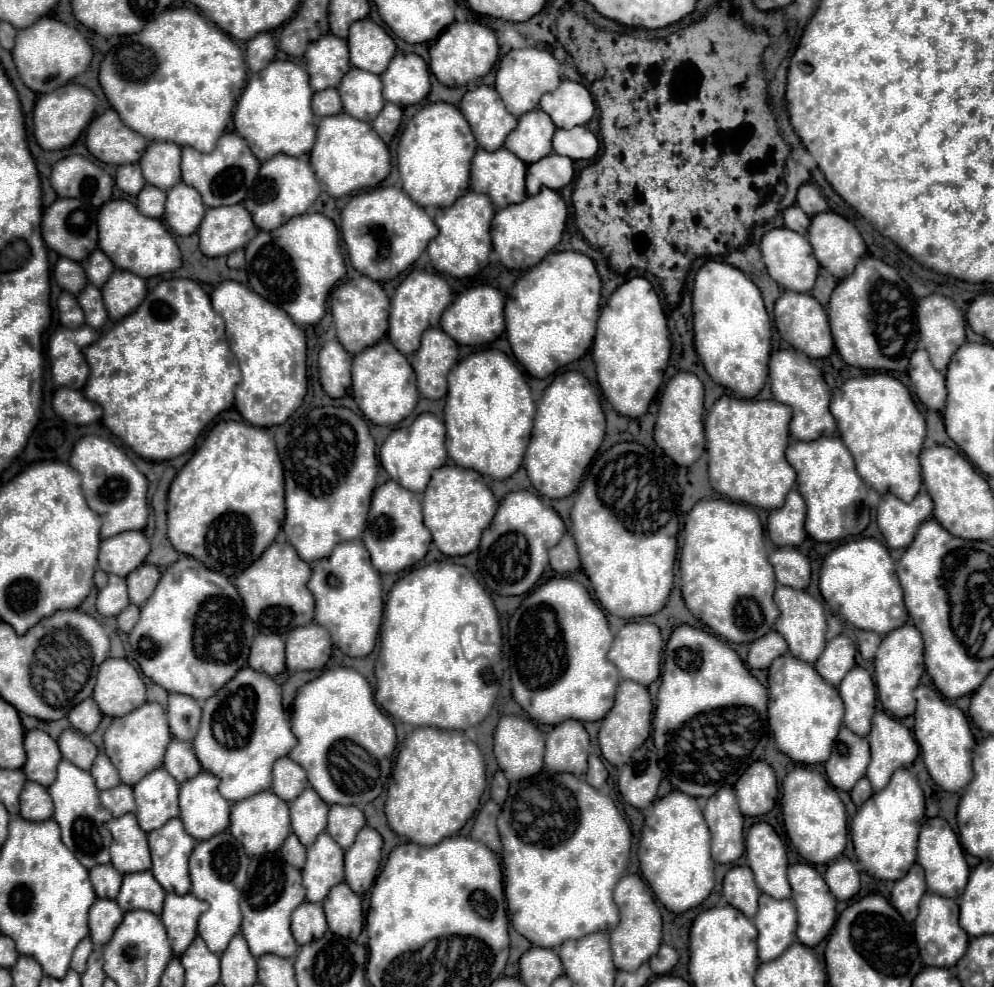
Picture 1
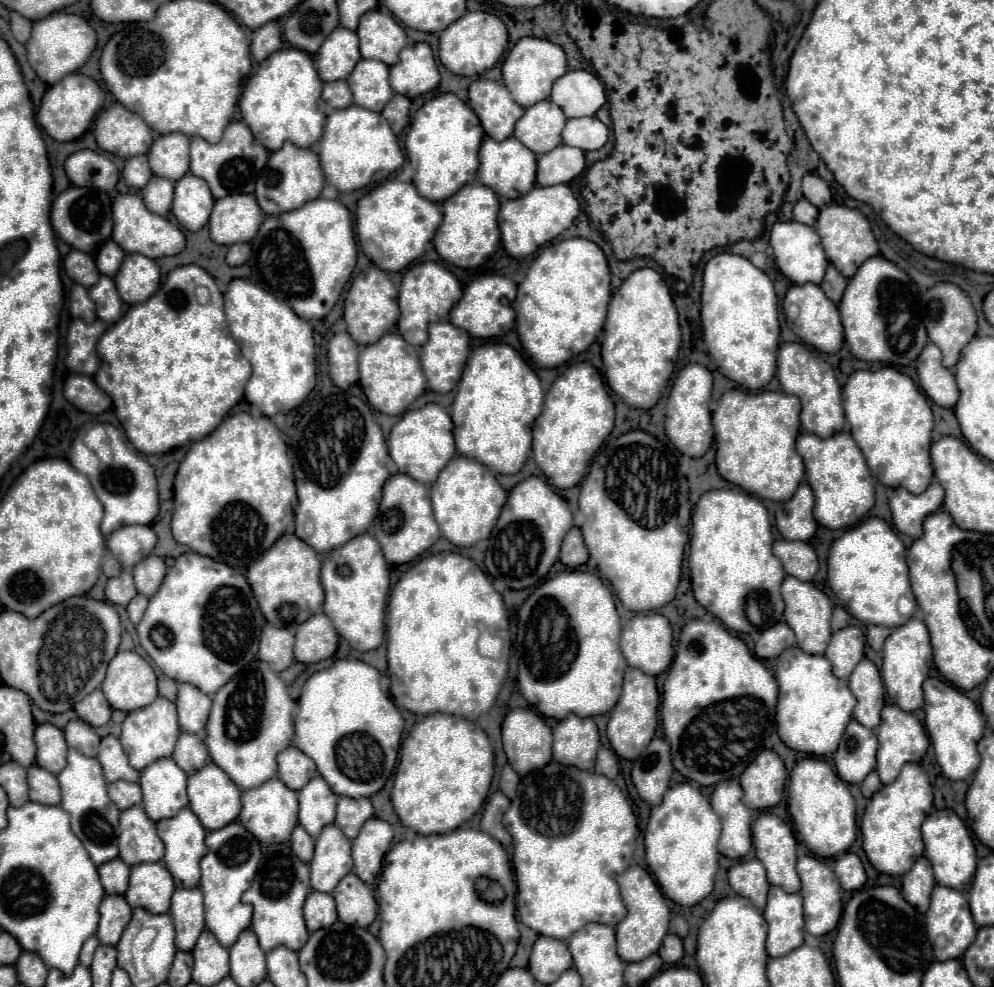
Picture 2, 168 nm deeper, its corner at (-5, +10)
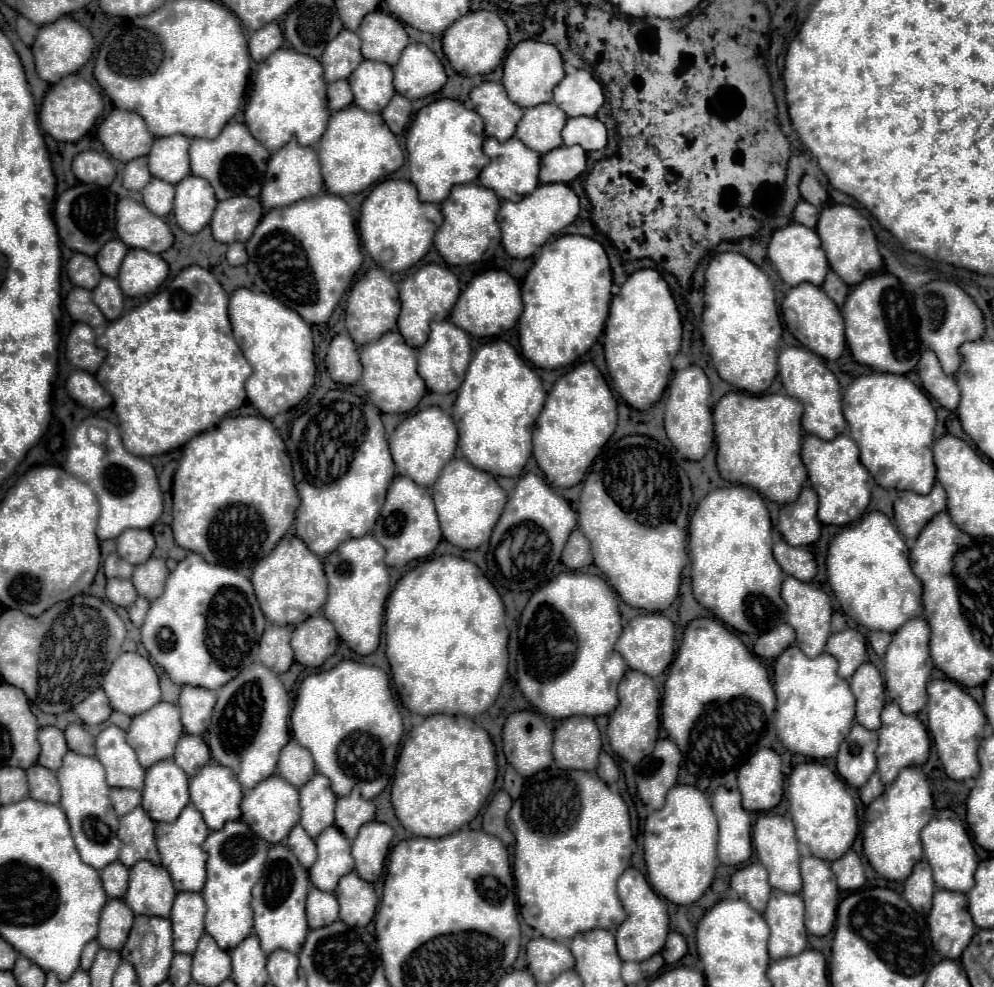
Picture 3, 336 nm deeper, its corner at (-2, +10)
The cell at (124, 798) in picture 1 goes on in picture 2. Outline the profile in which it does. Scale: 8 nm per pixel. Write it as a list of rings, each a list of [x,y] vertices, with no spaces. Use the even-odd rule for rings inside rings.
[[[115,781],[115,783],[109,783],[109,797],[123,811],[123,809],[129,809],[131,805],[141,803],[141,789],[137,783]]]

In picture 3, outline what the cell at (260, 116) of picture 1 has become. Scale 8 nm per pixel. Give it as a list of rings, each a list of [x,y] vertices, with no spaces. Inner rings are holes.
[[[282,47],[262,63],[254,79],[254,89],[248,99],[244,119],[250,133],[268,151],[280,149],[294,137],[304,147],[316,145],[326,129],[328,117],[326,83],[322,79],[322,65],[318,59]]]

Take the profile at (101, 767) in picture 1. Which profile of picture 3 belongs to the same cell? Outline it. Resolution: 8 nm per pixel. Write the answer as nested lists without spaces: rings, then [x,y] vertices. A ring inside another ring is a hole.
[[[116,725],[106,727],[96,737],[96,759],[106,769],[106,781],[110,787],[144,787],[144,767],[138,763],[134,749],[126,743],[124,731]]]

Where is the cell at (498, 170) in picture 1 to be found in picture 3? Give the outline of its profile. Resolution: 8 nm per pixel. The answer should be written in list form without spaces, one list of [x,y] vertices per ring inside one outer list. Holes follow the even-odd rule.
[[[488,137],[484,141],[484,153],[490,157],[490,163],[480,173],[480,185],[492,189],[500,199],[508,201],[520,201],[520,197],[532,193],[538,185],[538,167],[540,167],[540,153],[528,149],[520,139],[512,137],[504,143],[496,141],[494,137]]]

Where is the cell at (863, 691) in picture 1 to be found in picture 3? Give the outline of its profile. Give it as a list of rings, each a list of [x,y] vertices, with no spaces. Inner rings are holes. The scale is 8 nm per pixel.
[[[864,663],[848,683],[856,697],[856,721],[866,729],[880,729],[880,711],[884,707],[884,683],[880,671],[872,663]]]

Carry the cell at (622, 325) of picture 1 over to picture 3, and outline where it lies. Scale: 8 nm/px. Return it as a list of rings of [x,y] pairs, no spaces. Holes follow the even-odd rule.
[[[656,269],[632,273],[612,299],[604,329],[604,355],[610,379],[618,395],[632,409],[652,407],[664,393],[672,375],[672,359],[682,343],[682,323],[676,303]]]

